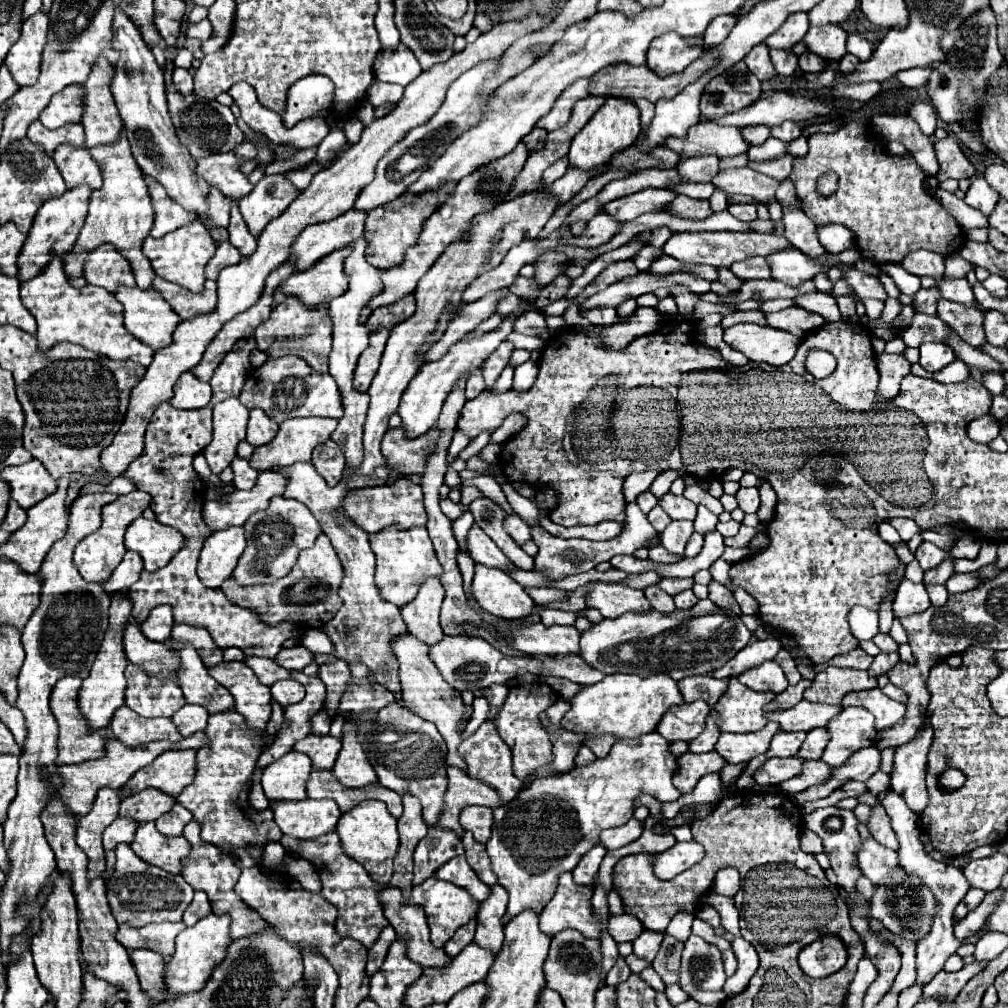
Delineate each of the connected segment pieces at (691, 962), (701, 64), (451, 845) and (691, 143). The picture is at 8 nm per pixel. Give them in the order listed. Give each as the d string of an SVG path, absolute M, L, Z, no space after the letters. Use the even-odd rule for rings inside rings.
M690 935L684 943L680 965L680 987L688 995L698 989L720 991L726 981L720 951L698 935Z
M704 51L704 55L700 59L696 59L694 63L690 63L690 67L686 67L682 73L674 73L674 75L658 75L656 71L650 71L650 67L646 67L646 65L638 65L638 67L630 67L628 63L620 63L616 67L610 65L592 77L590 93L592 95L604 95L604 97L618 97L618 99L626 99L626 101L636 101L636 99L644 97L644 99L656 103L660 97L672 99L678 91L682 91L682 87L692 83L710 65L712 65L712 53L710 51Z
M428 827L426 839L418 843L414 851L414 881L412 885L420 885L424 879L432 877L434 871L450 861L456 855L462 855L464 847L458 835L452 831L444 831L442 827Z
M700 121L690 127L686 139L666 139L666 147L684 157L696 155L716 155L716 157L734 157L750 149L750 143L742 139L742 133L734 127L722 127L710 121Z

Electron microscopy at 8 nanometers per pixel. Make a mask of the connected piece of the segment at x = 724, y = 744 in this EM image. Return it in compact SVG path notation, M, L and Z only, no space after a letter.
M770 721L770 723L766 723L766 727L762 727L762 729L756 731L756 733L744 733L744 735L722 733L714 749L716 749L728 763L748 763L748 761L754 759L756 755L768 751L772 737L774 737L778 731L780 731L778 723Z

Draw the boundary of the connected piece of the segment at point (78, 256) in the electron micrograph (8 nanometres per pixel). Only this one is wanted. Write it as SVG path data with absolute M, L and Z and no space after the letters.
M122 129L116 143L92 147L90 155L98 161L98 165L102 169L104 185L90 195L90 209L88 209L86 223L84 223L72 251L62 257L64 271L68 277L82 277L82 267L84 267L88 251L92 251L94 247L98 247L102 243L112 243L132 263L136 285L140 289L150 289L154 271L152 271L150 261L142 253L142 241L150 235L152 221L154 221L154 209L150 205L150 195L148 195L148 187L144 183L142 171L132 157L126 129Z

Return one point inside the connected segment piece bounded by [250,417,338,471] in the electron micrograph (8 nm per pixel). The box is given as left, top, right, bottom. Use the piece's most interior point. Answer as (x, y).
(296, 438)

